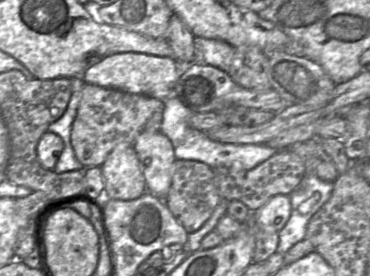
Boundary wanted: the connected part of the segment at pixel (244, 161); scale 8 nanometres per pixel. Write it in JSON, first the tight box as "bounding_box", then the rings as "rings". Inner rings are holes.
{"bounding_box":[160,95,279,170],"rings":[[[171,95],[164,100],[162,113],[163,122],[160,132],[171,140],[175,157],[178,160],[201,161],[211,168],[226,166],[236,170],[251,170],[279,151],[266,143],[232,144],[212,140],[206,132],[195,129],[190,125],[190,119],[194,112],[187,108],[175,95]]]}

